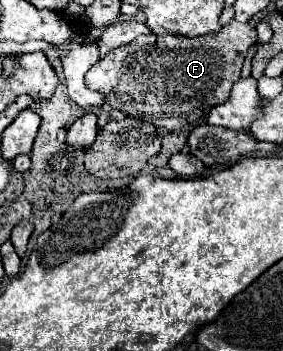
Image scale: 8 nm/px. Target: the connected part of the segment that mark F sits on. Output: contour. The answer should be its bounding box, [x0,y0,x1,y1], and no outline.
[85,19,257,132]

